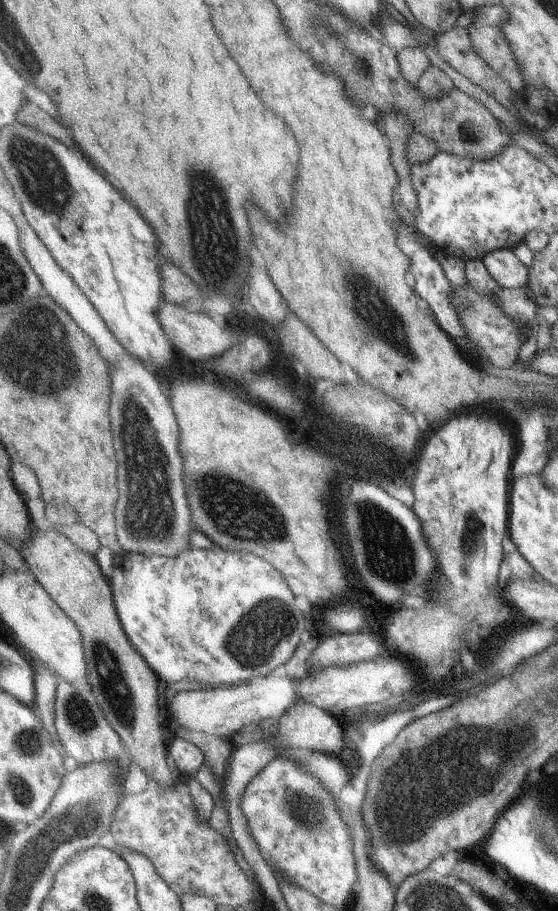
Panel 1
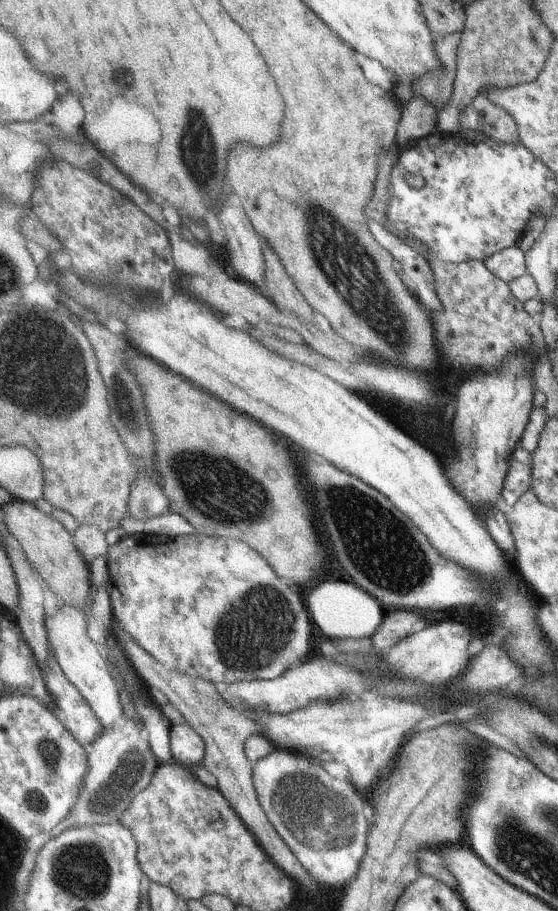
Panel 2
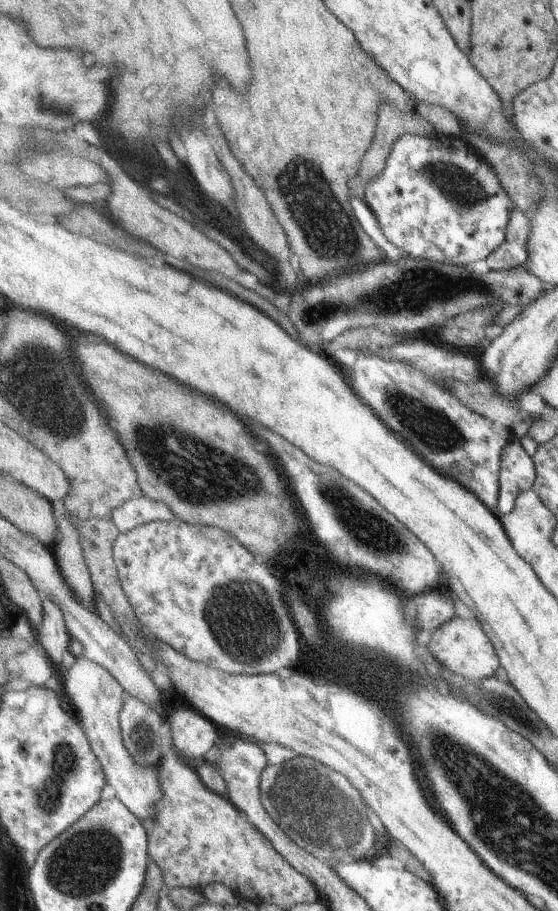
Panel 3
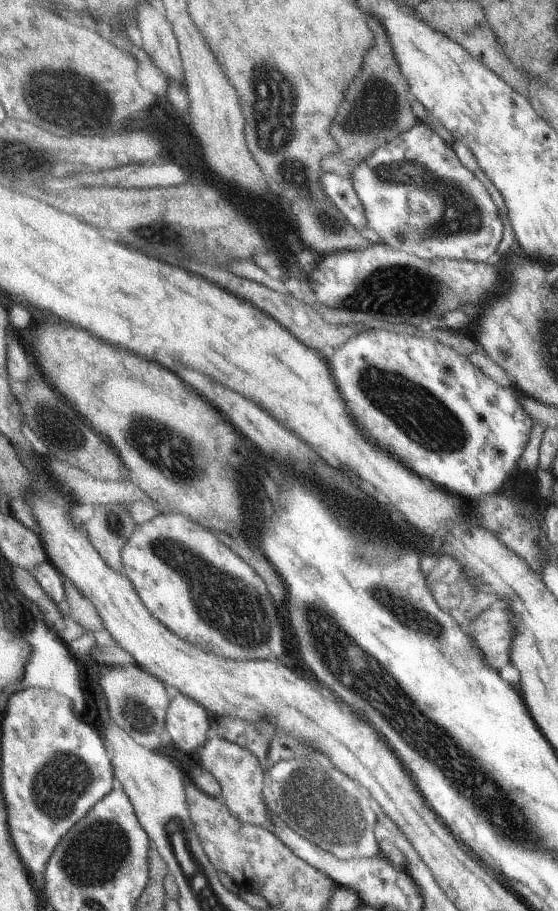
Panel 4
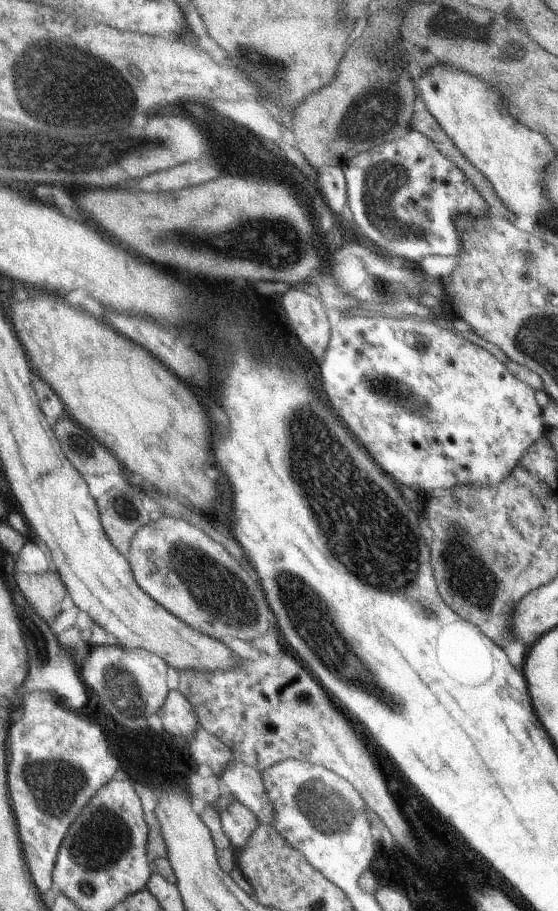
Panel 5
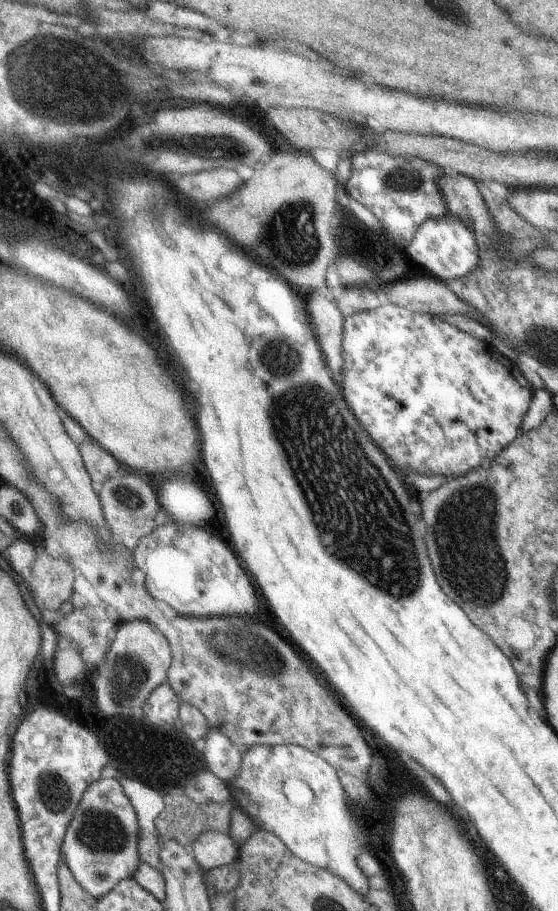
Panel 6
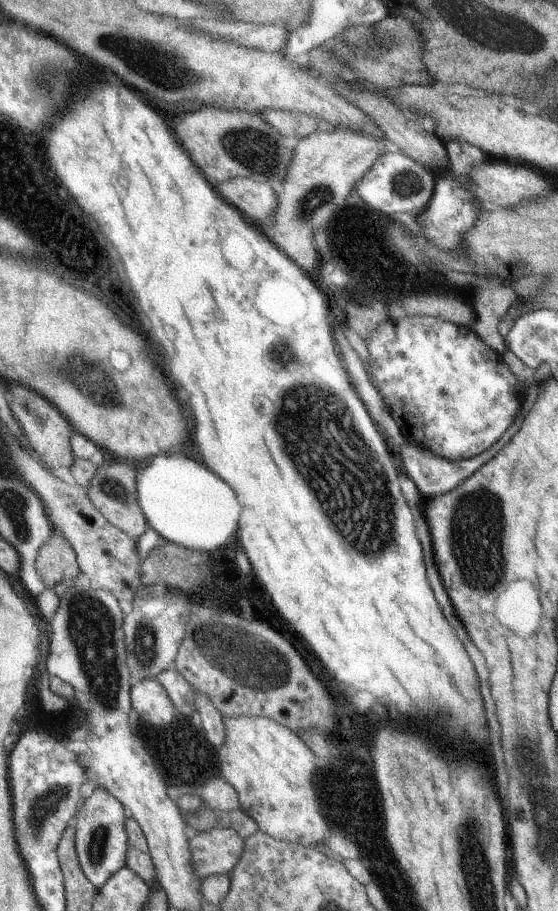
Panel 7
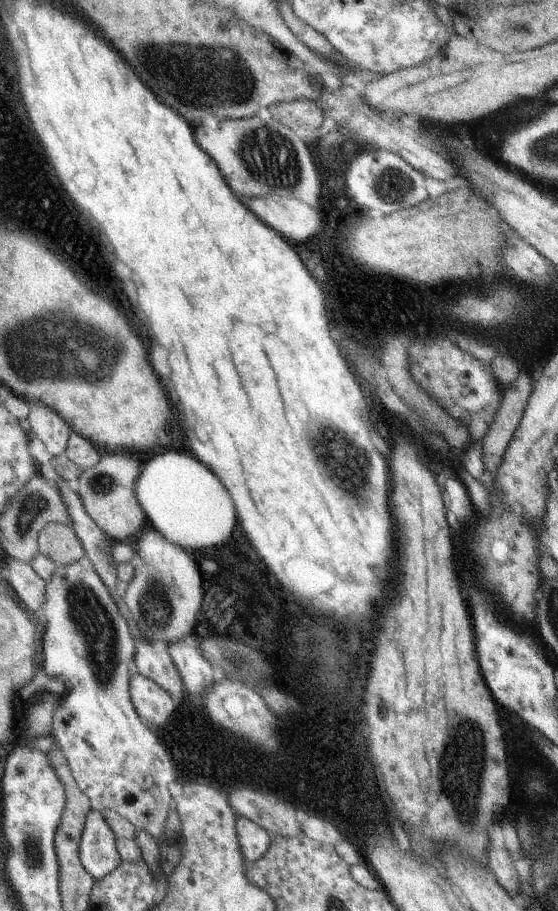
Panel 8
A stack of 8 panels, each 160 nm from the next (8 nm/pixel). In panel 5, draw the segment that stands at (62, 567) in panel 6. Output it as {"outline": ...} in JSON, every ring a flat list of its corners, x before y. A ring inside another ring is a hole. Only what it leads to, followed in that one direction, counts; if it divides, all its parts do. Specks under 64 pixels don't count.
{"outline":[[17,572,16,582,36,611,50,624,61,614,61,602,68,590,57,572,31,574]]}

